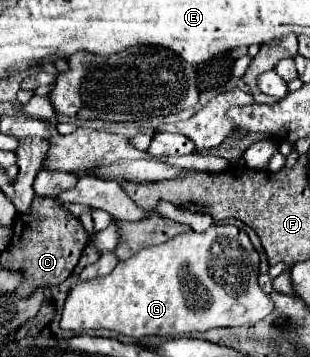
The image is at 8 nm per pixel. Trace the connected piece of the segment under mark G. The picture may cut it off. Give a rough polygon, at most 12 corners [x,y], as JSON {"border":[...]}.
{"border":[[234,225],[66,297],[60,327],[182,337],[274,309]]}

